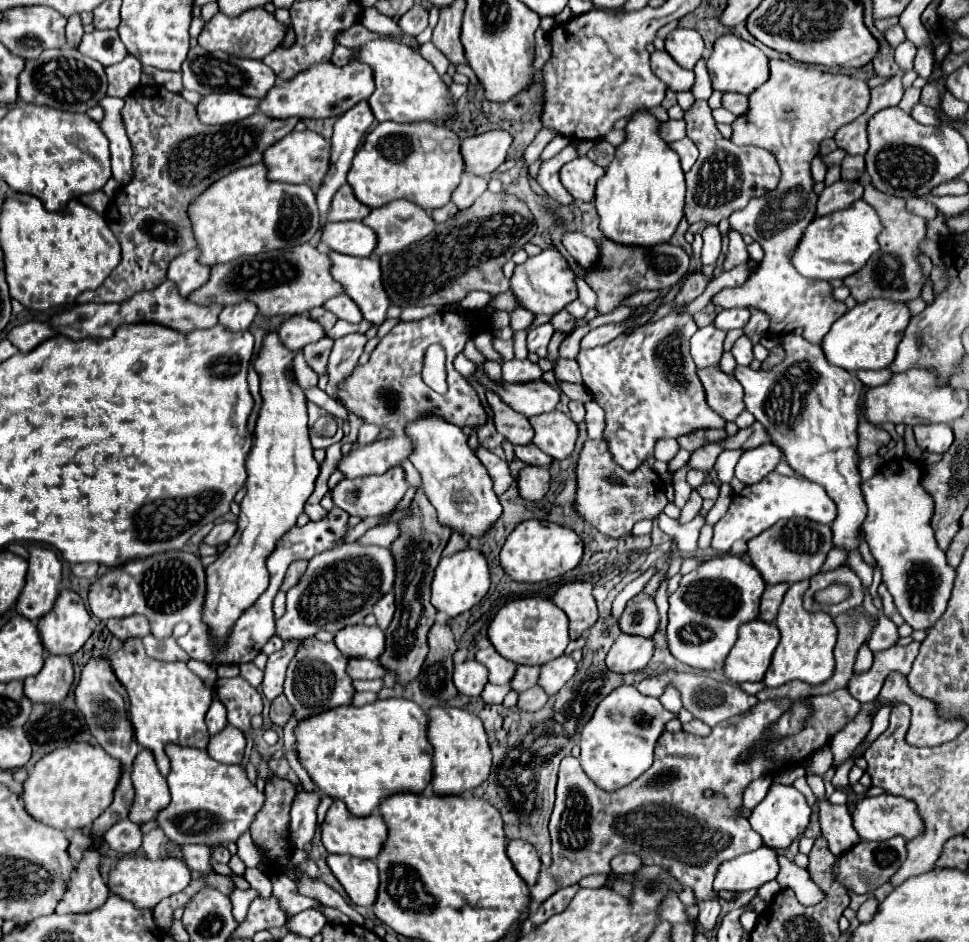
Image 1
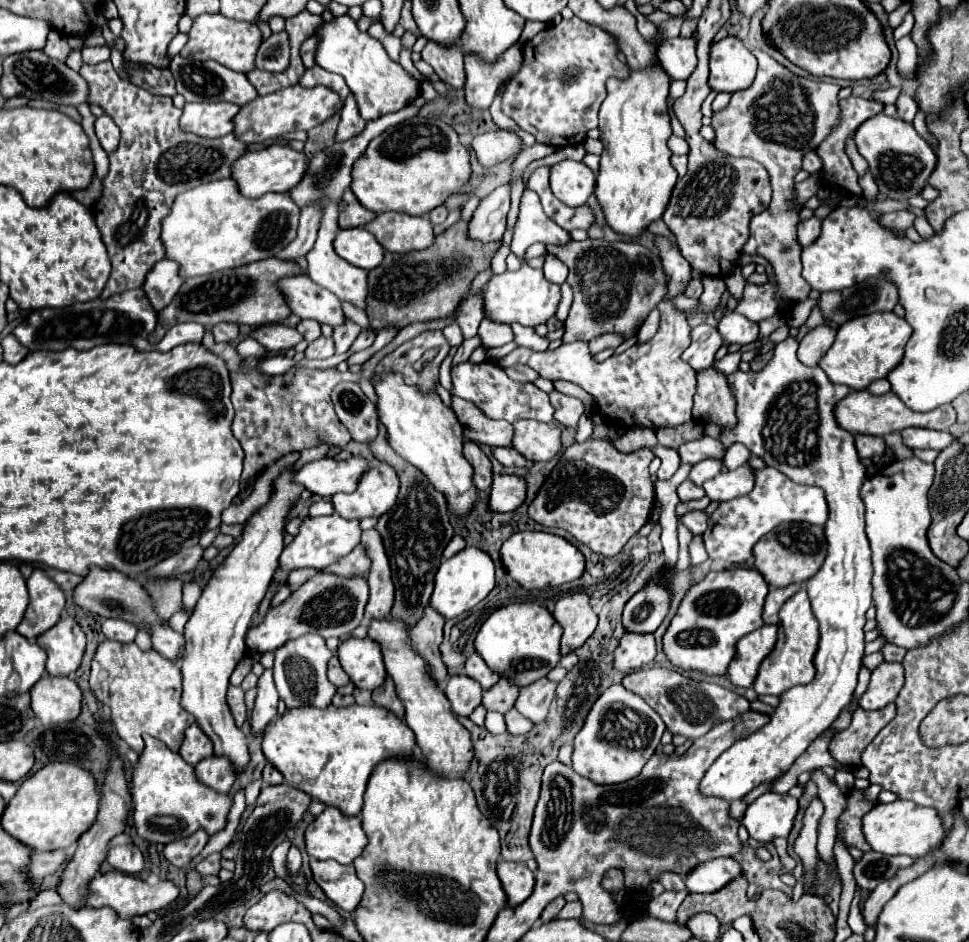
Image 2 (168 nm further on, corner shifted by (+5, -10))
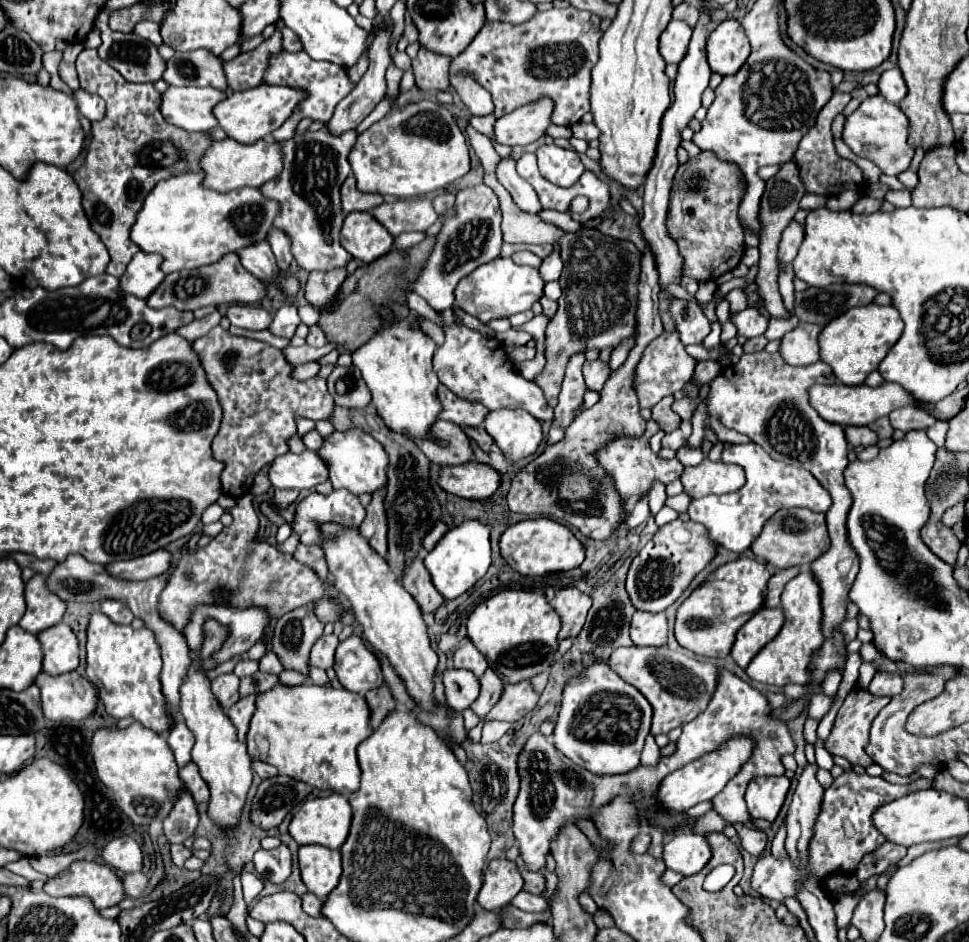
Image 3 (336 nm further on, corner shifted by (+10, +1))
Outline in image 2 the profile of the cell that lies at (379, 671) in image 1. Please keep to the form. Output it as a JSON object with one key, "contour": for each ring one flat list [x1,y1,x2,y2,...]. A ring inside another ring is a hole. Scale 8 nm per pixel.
{"contour":[[333,656,331,658,331,664,329,664,329,680,335,684,335,686,345,686,345,684,349,684,351,682,351,678,347,676,347,672,341,668,341,664,339,664,339,660]]}

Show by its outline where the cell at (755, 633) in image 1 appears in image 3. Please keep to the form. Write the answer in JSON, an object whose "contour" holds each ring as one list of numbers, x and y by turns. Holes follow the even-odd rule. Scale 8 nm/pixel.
{"contour":[[762,607,750,621,746,621,746,625,738,631,736,643,732,647,732,657,734,661,746,669,748,663,752,661,752,657,766,645,770,643,780,627,784,625,784,611,780,607,776,609,768,609]]}

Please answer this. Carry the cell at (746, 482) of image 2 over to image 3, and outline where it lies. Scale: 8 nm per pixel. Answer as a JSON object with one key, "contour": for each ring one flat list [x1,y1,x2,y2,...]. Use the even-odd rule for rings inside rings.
{"contour":[[708,457,698,467,686,467,682,477,684,493,692,499,700,499,706,495,724,495,738,491,744,483,744,469,740,465,714,463]]}

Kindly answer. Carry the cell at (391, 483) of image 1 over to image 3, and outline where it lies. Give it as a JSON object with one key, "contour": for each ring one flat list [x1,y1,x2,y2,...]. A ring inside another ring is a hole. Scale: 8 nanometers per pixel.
{"contour":[[346,429,346,431,334,431,328,437,324,437,322,447,316,451,322,461,326,461,328,467,328,479,332,481,334,489,350,489,354,495,362,493,374,493,374,489,380,489,386,485,386,467,388,467,388,455,384,447,364,433,362,429]]}

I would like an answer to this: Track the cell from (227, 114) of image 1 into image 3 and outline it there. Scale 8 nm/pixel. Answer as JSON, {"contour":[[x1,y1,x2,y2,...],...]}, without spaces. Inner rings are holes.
{"contour":[[168,87,162,93,160,113,164,119,186,131,208,131,218,125,212,117,214,105,226,99,224,91,198,87]]}

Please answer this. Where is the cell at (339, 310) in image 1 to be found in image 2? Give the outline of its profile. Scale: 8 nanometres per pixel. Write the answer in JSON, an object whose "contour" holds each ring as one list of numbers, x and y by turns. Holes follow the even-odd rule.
{"contour":[[283,278,279,282,279,288,287,296,287,304,295,316,313,318,331,328,337,328,345,322,341,300,325,288,319,288,319,284,315,284,311,278]]}

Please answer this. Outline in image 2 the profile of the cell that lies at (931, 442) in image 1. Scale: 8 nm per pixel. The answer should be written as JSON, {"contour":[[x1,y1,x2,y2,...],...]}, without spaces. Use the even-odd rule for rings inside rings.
{"contour":[[905,428,901,432,903,444,911,450,943,450,951,444,949,432,937,432,937,430,923,430,923,428]]}

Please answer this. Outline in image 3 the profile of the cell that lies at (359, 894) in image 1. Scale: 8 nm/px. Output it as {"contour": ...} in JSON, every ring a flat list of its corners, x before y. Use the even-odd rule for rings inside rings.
{"contour":[[302,845,298,849,300,879,310,893,316,897,326,897,342,873,342,859,338,849,326,849,322,845]]}

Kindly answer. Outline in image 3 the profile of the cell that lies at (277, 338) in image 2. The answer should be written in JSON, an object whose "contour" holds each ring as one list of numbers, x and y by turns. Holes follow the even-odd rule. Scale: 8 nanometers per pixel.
{"contour":[[228,305,226,317,230,319,232,325,242,327,242,329,268,329,272,315,262,309,260,305]]}

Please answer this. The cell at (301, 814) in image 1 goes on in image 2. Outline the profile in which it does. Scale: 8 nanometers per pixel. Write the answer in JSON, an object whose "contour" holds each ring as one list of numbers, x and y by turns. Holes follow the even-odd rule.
{"contour":[[291,846,289,848,289,854,287,854,287,868,295,874,299,868,301,868,301,852,297,846]]}

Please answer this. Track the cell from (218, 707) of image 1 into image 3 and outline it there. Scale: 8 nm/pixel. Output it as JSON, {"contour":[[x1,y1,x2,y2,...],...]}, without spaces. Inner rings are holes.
{"contour":[[178,721,174,729,168,733,168,747,174,753,174,761,178,767,184,767,190,761,190,749,194,745,194,735,186,727,184,721]]}

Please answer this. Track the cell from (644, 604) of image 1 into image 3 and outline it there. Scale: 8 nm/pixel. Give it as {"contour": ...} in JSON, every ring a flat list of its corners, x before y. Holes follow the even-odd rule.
{"contour":[[672,521,656,531,656,535,644,545,644,549,634,557,628,579,626,591,640,611,658,613,670,607,692,583,692,579,716,557,718,545,710,539,704,525,694,521]]}

